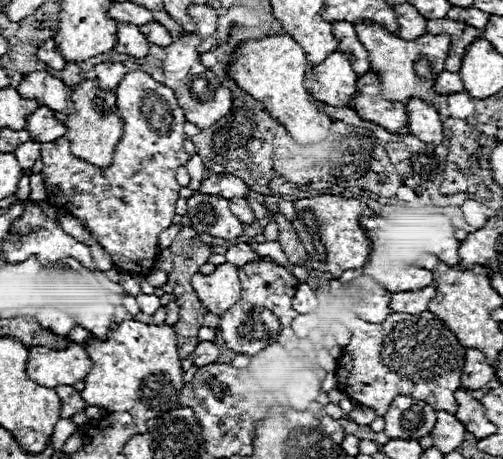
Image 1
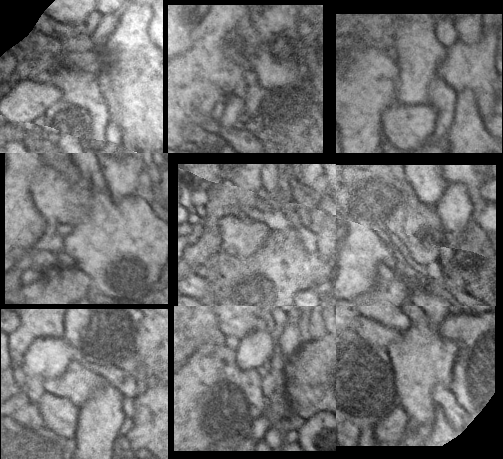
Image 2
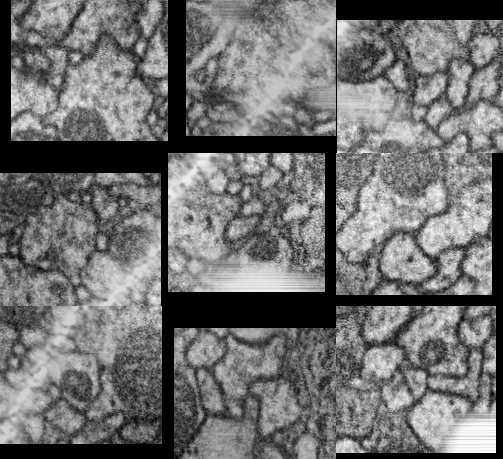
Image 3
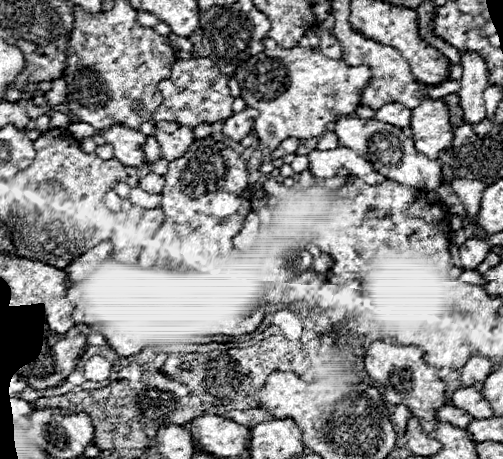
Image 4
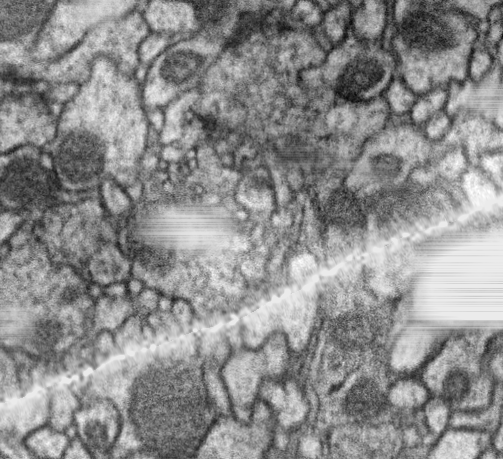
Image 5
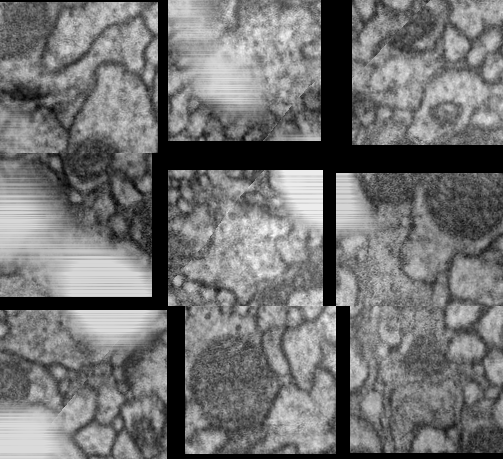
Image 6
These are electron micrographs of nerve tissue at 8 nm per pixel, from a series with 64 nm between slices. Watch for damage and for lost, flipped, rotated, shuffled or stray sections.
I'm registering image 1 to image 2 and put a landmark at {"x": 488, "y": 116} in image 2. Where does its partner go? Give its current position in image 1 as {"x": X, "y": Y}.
{"x": 391, "y": 25}

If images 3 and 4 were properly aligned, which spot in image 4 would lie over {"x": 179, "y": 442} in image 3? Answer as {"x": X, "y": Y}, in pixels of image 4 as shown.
{"x": 26, "y": 248}

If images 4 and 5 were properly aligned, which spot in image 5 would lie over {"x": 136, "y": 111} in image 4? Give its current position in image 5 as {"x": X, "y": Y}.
{"x": 74, "y": 296}

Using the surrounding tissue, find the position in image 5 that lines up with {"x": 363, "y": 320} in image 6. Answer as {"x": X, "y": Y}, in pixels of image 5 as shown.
{"x": 308, "y": 356}

